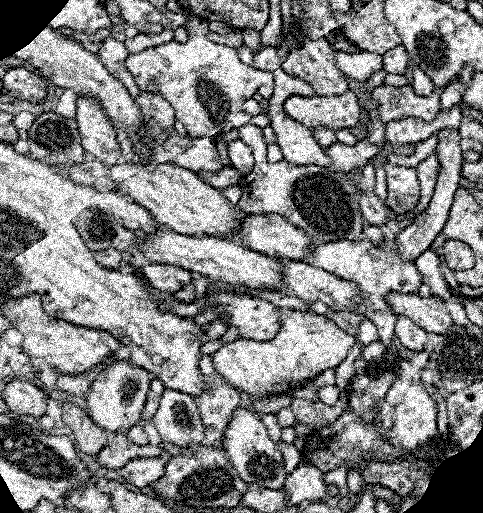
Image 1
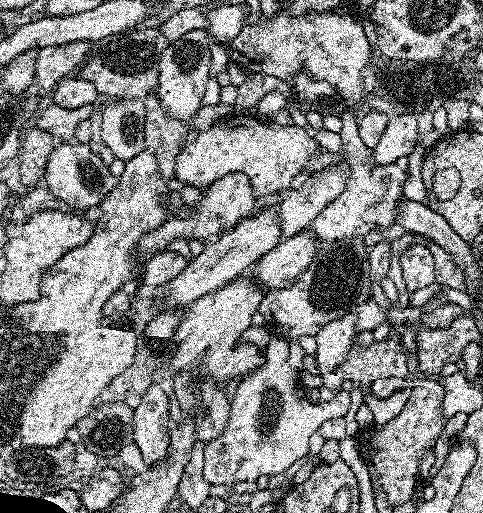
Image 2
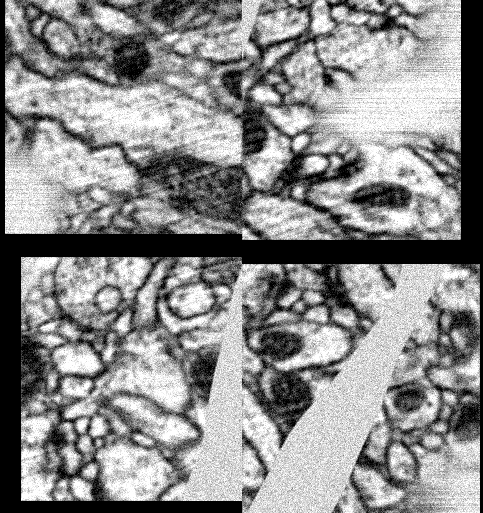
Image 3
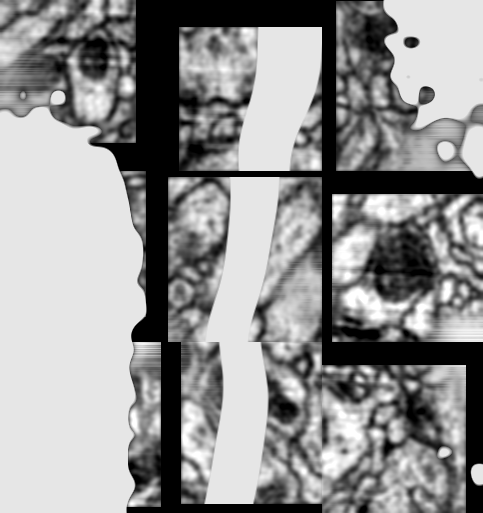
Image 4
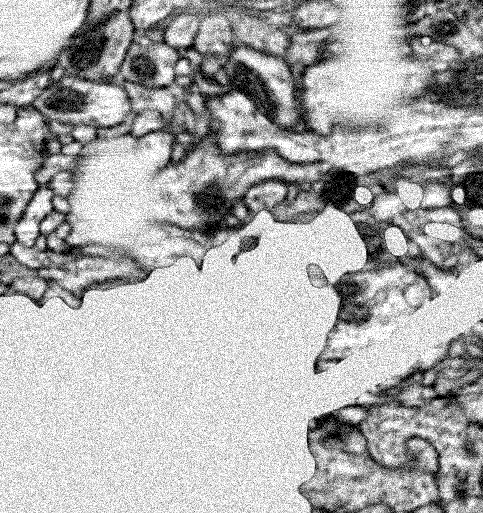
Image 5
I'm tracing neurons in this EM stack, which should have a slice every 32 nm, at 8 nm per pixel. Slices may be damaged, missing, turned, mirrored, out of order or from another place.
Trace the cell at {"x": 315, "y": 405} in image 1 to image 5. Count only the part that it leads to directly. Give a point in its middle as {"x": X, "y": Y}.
{"x": 55, "y": 163}

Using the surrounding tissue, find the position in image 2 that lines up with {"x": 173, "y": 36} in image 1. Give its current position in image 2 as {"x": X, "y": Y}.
{"x": 257, "y": 484}

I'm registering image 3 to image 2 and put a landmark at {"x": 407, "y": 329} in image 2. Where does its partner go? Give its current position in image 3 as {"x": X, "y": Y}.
{"x": 269, "y": 54}

